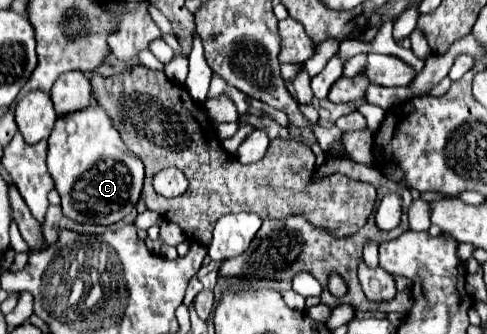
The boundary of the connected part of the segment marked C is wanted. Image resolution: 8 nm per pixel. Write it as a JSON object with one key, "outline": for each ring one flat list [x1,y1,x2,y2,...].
{"outline":[[99,104,61,116,49,136,47,168,61,196,67,218,87,224,109,226,123,220,137,204,143,188,145,168,121,140,113,120]]}

